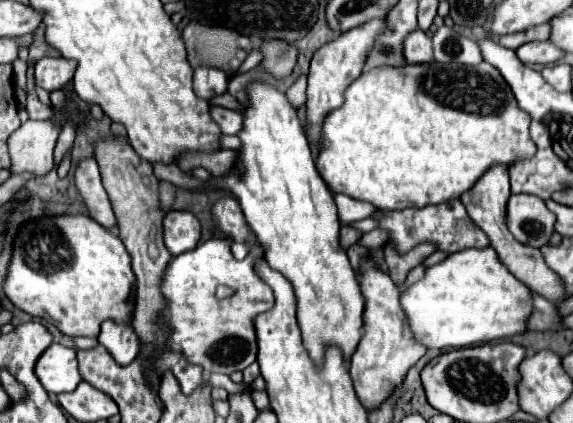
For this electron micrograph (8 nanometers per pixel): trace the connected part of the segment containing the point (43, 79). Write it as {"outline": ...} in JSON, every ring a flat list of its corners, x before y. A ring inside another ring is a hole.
{"outline":[[41,58,35,64,35,82,47,92,61,90,65,84,73,80,75,60,67,58]]}

